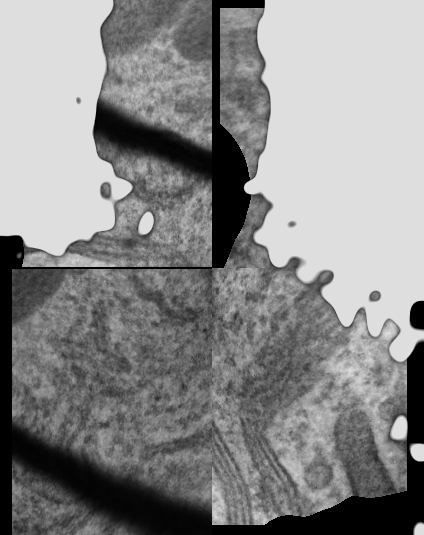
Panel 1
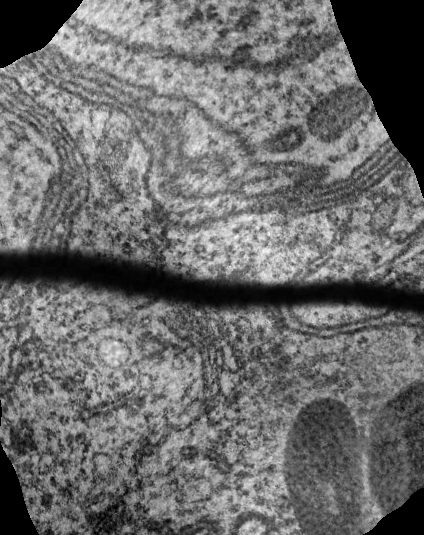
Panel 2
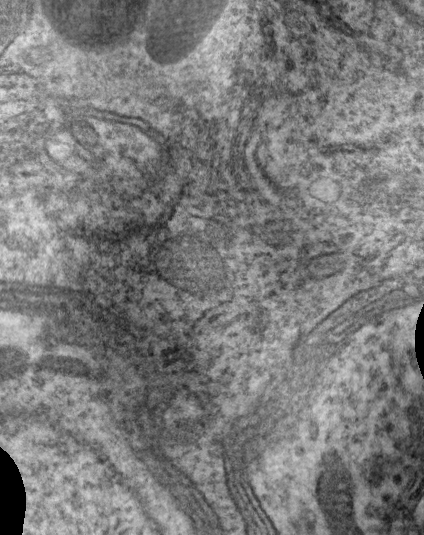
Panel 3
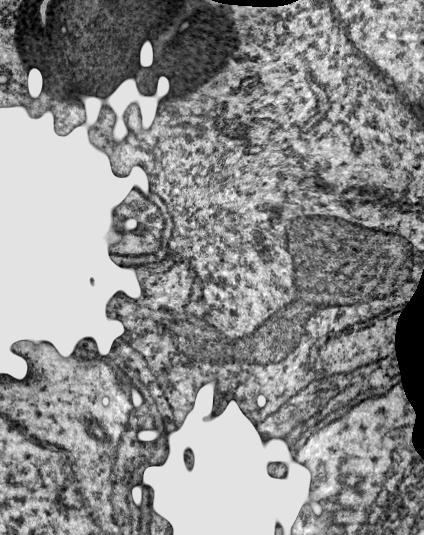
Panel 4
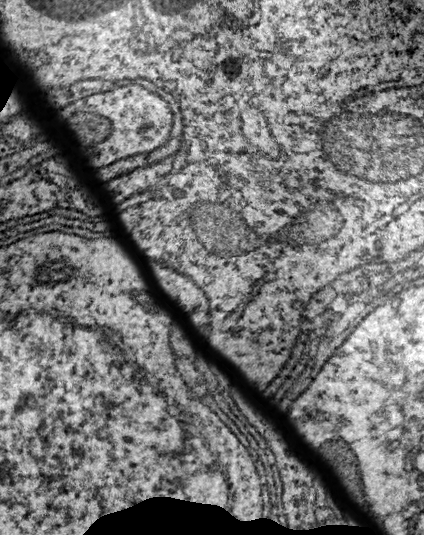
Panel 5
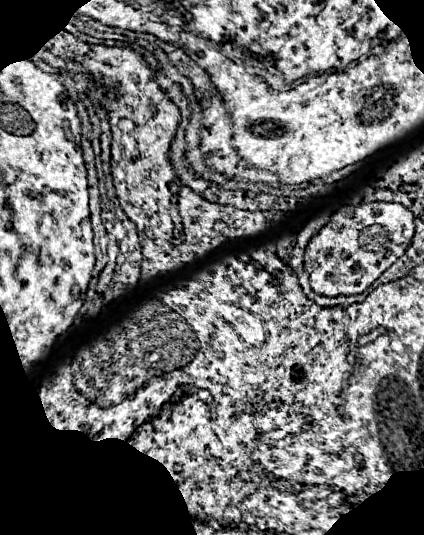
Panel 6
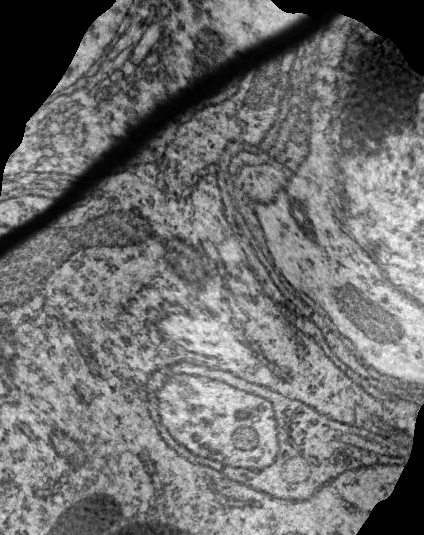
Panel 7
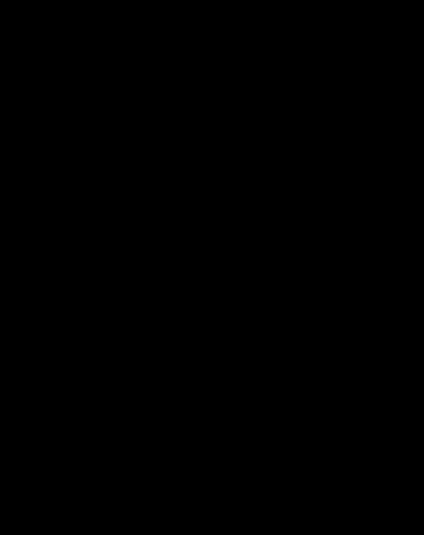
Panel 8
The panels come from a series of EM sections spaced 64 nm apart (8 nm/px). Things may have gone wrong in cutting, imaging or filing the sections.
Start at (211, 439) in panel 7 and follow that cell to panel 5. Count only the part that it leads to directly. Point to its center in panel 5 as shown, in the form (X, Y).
(142, 121)

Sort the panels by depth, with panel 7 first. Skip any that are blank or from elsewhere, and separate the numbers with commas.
7, 4, 6, 5, 1, 3, 2

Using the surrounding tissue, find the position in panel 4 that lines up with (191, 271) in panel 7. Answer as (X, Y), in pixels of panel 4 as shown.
(193, 335)

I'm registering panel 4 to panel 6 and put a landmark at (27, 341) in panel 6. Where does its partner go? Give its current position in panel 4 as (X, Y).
(400, 415)

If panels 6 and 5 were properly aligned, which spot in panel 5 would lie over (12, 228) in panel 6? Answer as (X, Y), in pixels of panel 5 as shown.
(416, 382)

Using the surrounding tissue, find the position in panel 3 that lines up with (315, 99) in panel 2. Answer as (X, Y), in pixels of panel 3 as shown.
(9, 384)

